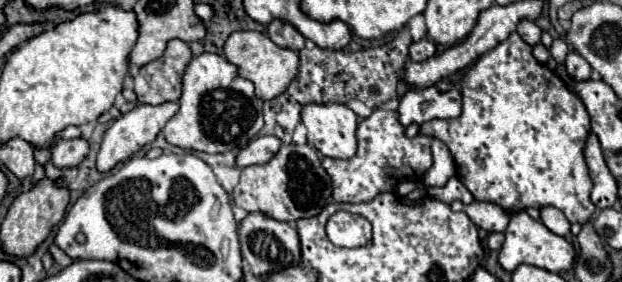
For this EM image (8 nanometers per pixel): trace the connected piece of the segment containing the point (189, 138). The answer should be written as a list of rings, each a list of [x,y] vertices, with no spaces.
[[[204,52],[194,56],[182,76],[180,110],[162,128],[166,142],[186,150],[208,154],[242,150],[264,126],[262,100],[256,98],[250,80],[238,76],[238,68],[224,56]]]

